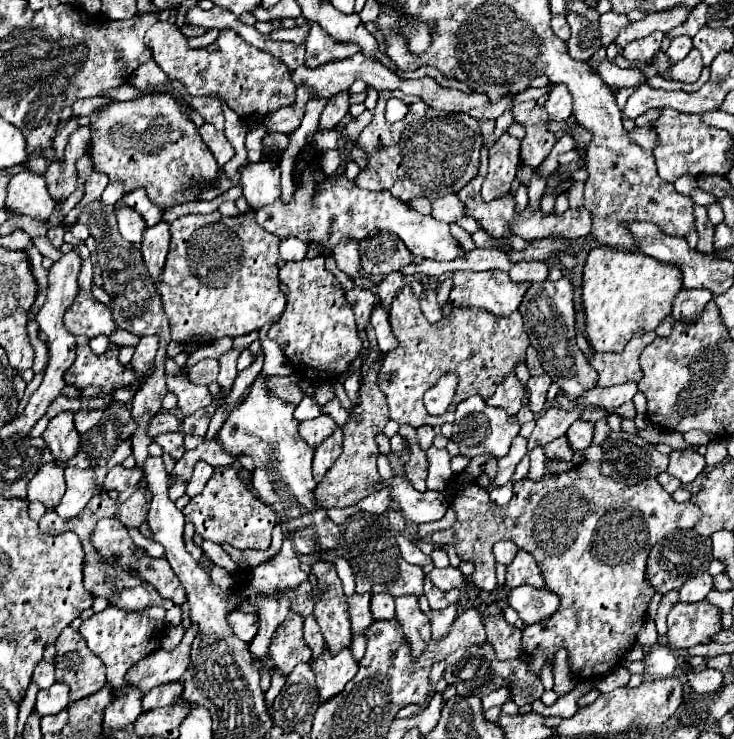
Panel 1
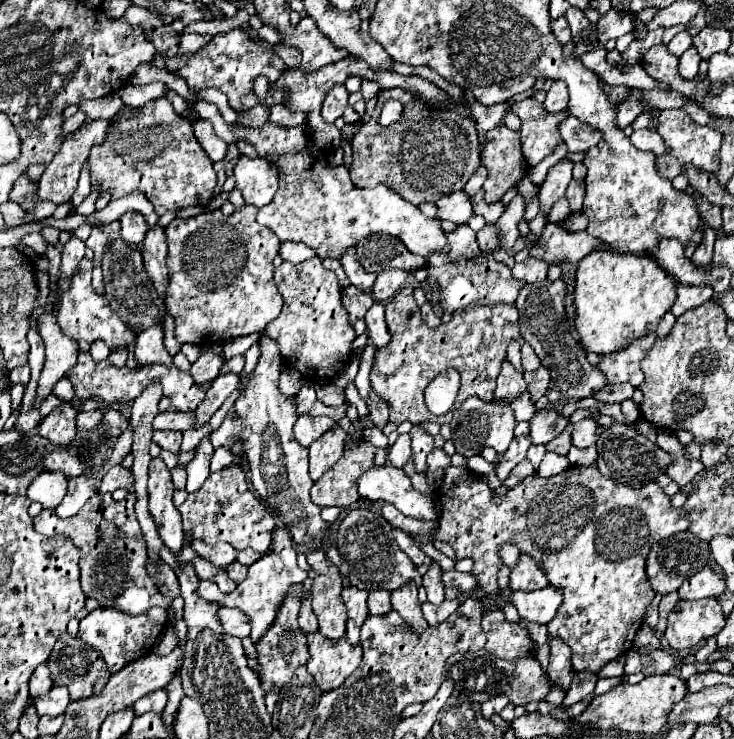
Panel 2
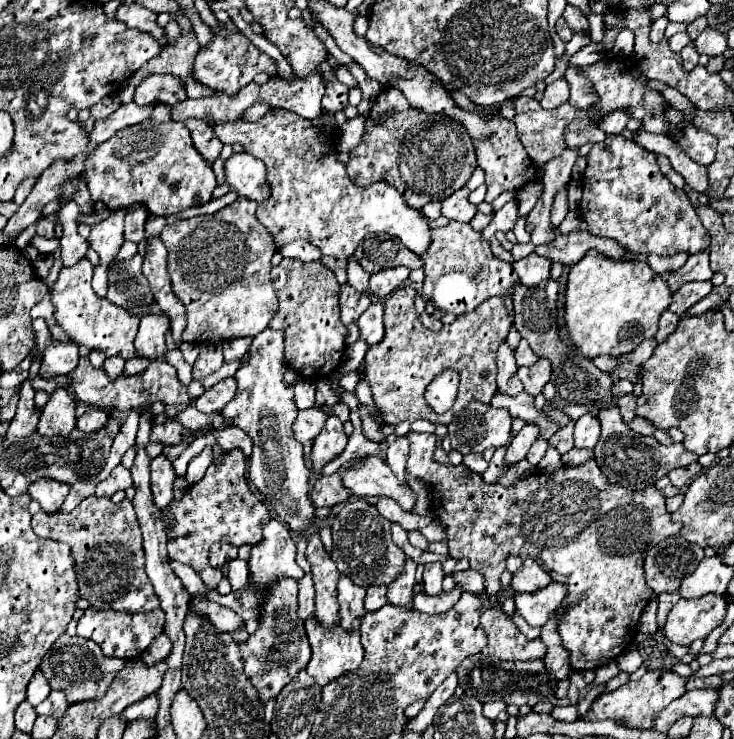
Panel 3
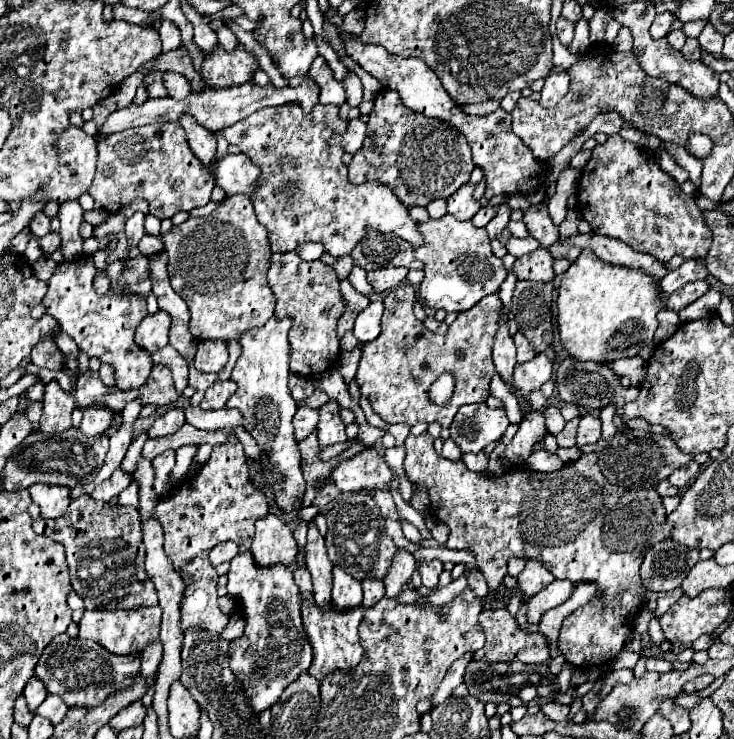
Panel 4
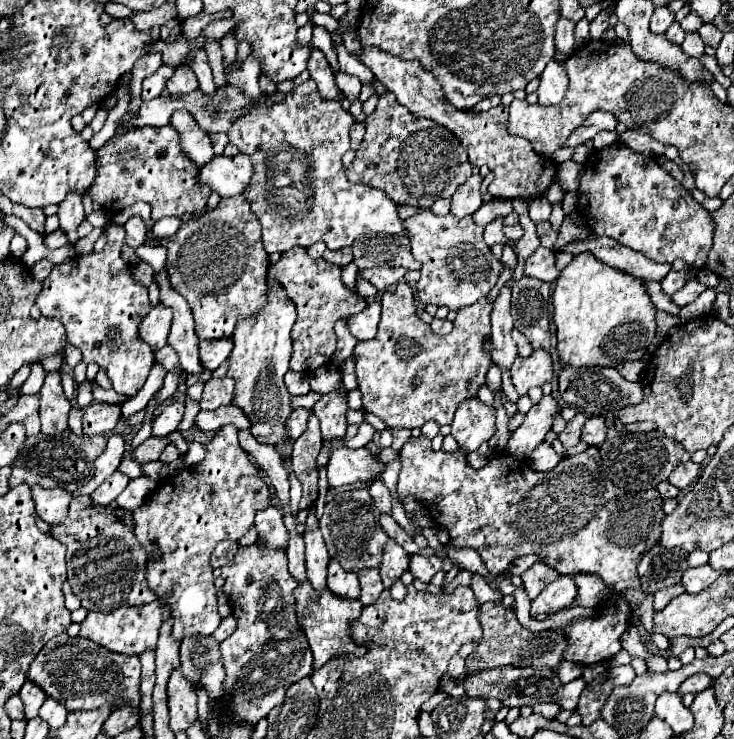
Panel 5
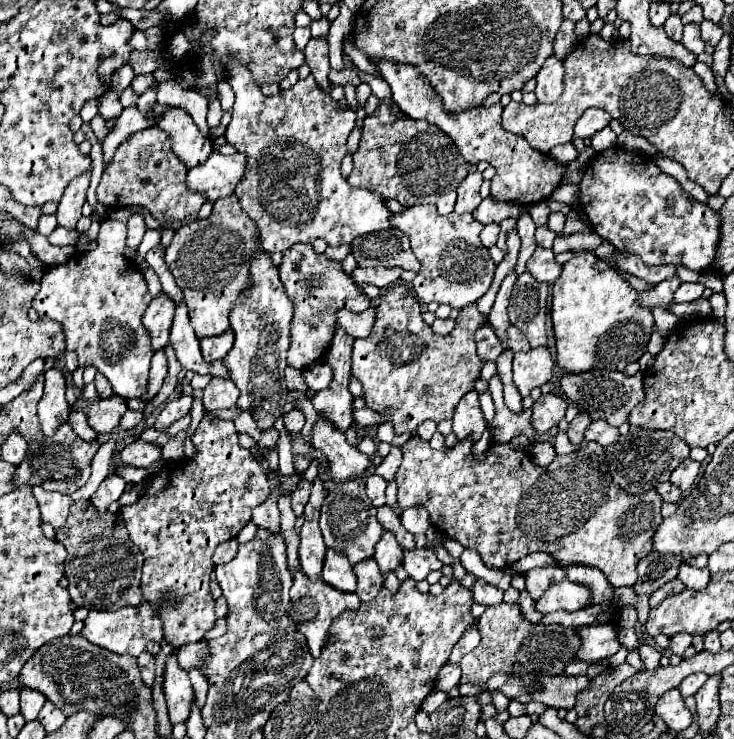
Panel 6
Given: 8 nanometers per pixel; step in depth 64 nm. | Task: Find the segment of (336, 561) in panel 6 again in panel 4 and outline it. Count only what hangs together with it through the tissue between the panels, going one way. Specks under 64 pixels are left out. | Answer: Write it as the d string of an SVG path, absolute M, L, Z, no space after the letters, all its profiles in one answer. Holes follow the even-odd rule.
M334 566L332 570L334 582L332 582L332 602L338 610L354 608L362 604L362 586L356 582L350 574L340 570L340 566Z

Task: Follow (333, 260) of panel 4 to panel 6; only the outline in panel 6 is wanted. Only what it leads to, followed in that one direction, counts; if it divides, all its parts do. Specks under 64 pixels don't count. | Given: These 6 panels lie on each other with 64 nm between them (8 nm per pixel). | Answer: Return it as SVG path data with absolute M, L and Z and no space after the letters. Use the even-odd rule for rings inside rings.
M350 245L328 246L325 250L325 254L328 258L339 262L342 262L349 253L351 253Z

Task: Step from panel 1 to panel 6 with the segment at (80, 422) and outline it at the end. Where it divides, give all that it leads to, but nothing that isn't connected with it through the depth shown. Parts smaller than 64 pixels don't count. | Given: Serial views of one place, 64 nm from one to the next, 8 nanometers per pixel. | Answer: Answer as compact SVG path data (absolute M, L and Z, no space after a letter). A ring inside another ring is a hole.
M110 396L104 400L92 402L88 410L88 424L98 432L98 434L108 434L120 424L120 418L128 410L126 400L120 396Z

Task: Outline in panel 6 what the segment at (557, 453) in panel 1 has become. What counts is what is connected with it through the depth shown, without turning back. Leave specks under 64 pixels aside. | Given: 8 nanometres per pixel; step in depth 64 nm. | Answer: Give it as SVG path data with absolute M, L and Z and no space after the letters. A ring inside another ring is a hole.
M580 412L580 414L570 422L568 438L570 438L570 442L572 442L574 446L580 446L580 444L584 442L584 430L588 430L588 422L592 422L592 420L590 420L590 416L584 414L584 412Z

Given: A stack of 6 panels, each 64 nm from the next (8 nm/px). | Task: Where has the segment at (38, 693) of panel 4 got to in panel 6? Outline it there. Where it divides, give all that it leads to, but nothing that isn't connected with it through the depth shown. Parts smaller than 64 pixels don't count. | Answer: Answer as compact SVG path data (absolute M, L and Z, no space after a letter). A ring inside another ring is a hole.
M20 690L20 714L24 716L26 722L32 722L38 718L42 706L46 704L44 694L38 694L36 690Z

